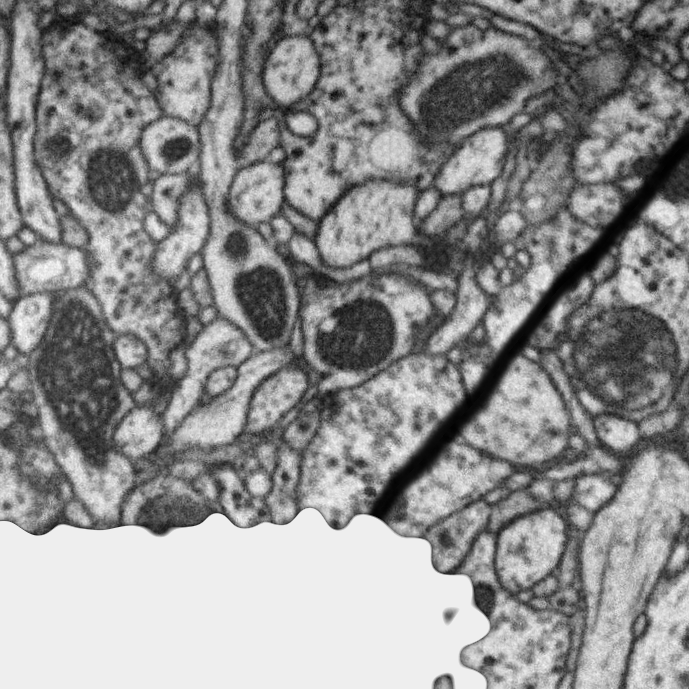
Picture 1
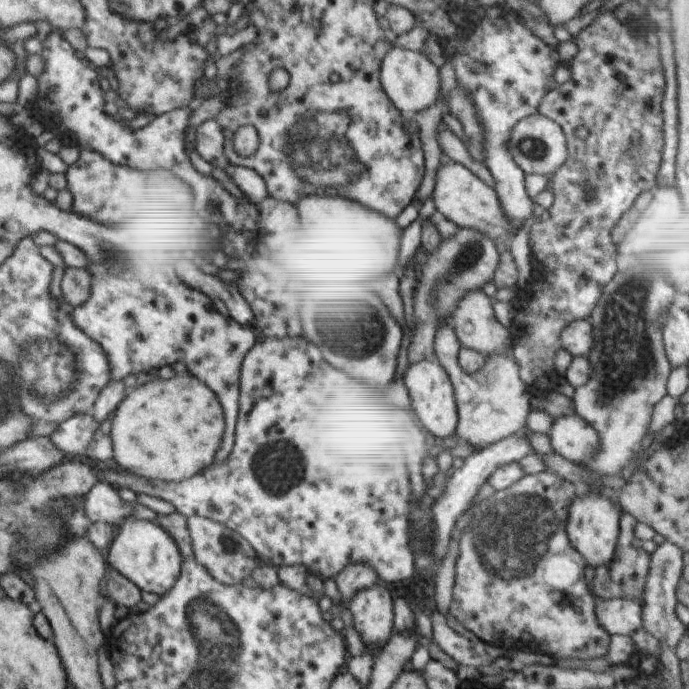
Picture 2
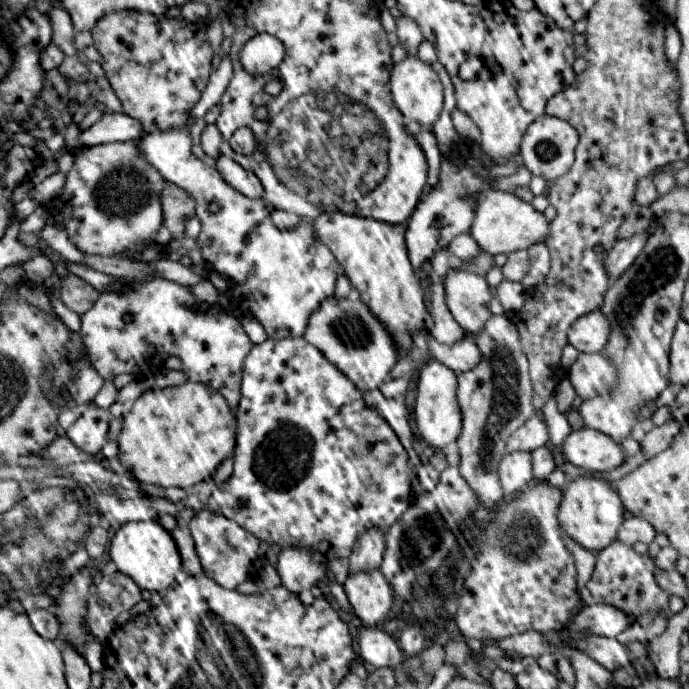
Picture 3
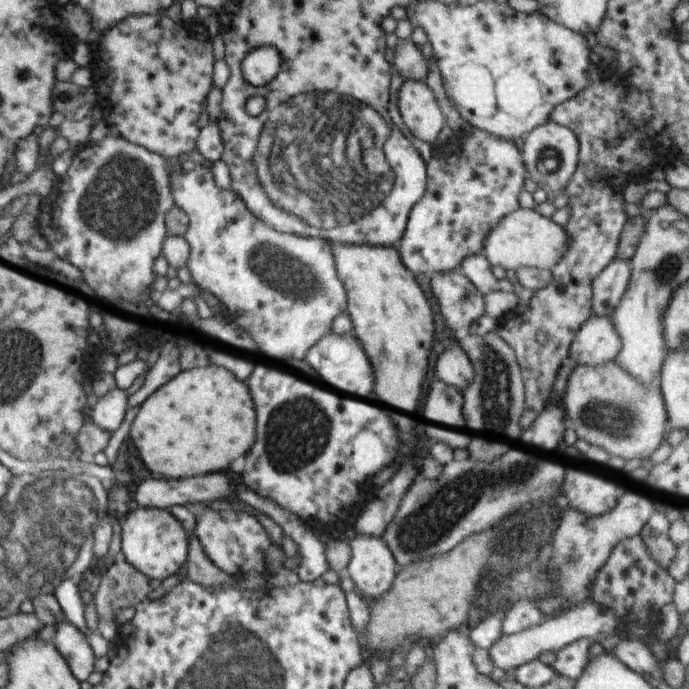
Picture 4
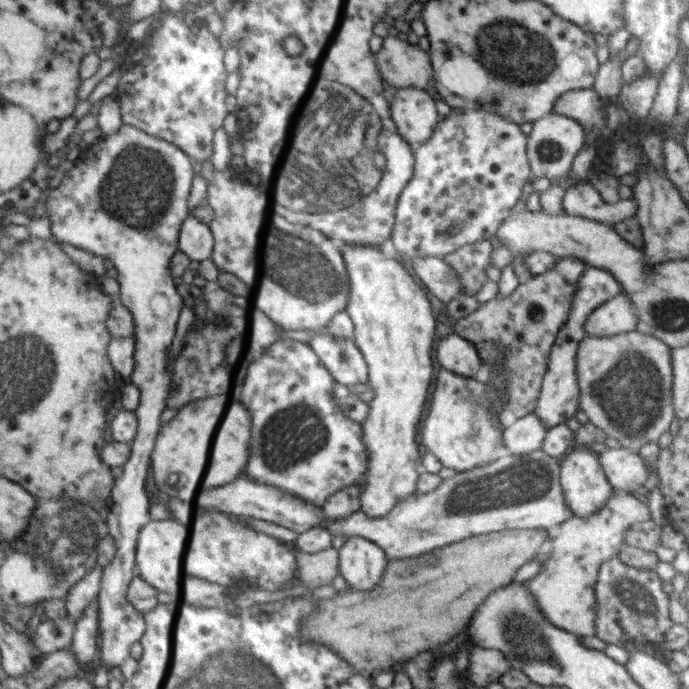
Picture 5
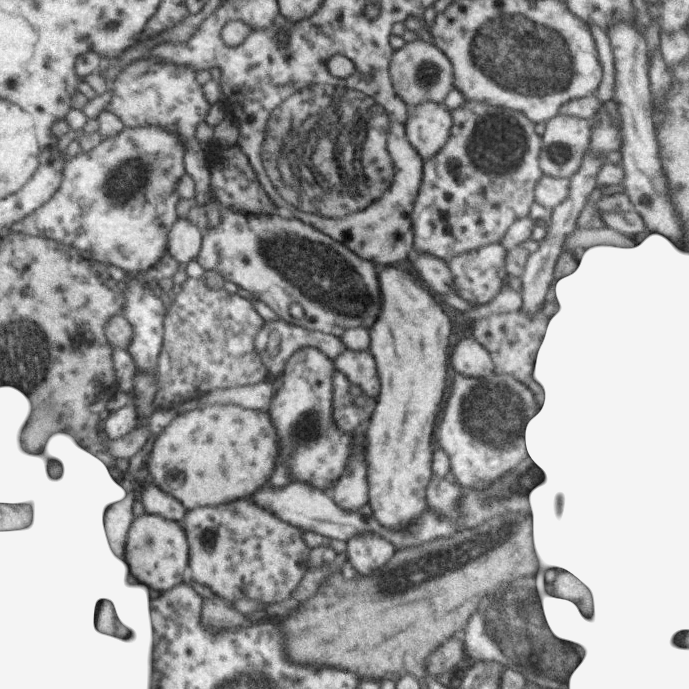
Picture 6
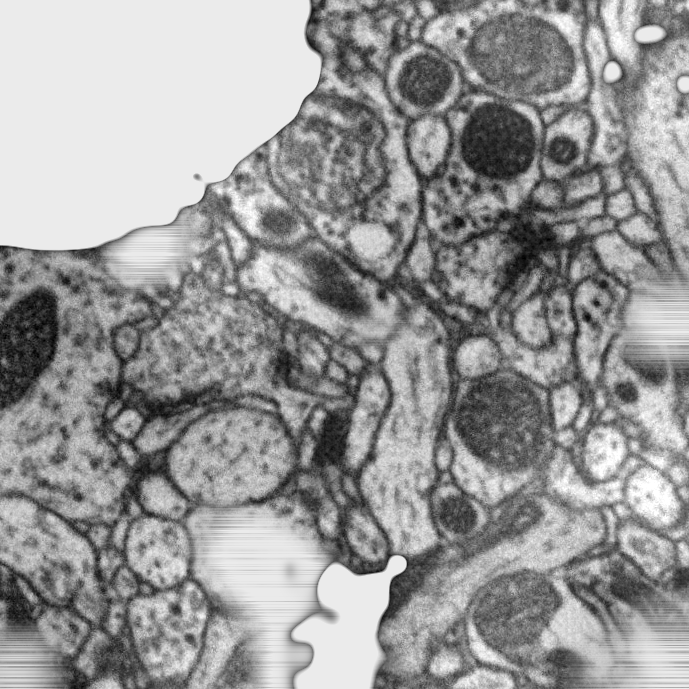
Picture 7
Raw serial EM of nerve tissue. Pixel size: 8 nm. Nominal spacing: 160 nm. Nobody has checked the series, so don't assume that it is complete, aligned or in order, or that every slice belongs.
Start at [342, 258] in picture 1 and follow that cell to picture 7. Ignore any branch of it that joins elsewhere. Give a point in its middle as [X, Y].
[396, 483]

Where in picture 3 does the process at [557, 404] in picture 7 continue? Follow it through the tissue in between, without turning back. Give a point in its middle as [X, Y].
[516, 473]

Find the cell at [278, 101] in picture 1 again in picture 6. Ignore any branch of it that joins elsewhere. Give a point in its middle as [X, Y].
[429, 124]

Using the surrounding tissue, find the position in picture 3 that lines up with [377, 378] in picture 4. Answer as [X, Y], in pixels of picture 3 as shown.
[382, 365]

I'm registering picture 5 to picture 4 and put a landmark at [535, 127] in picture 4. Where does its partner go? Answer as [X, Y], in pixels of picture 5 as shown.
[530, 118]

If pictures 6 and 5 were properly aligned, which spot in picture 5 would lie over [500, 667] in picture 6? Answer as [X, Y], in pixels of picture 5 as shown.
[494, 665]

